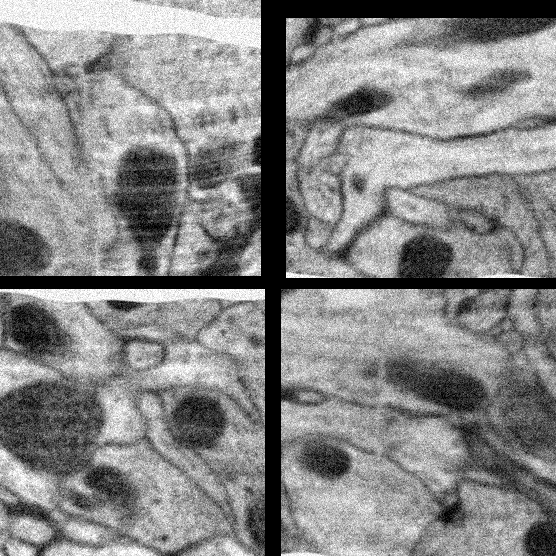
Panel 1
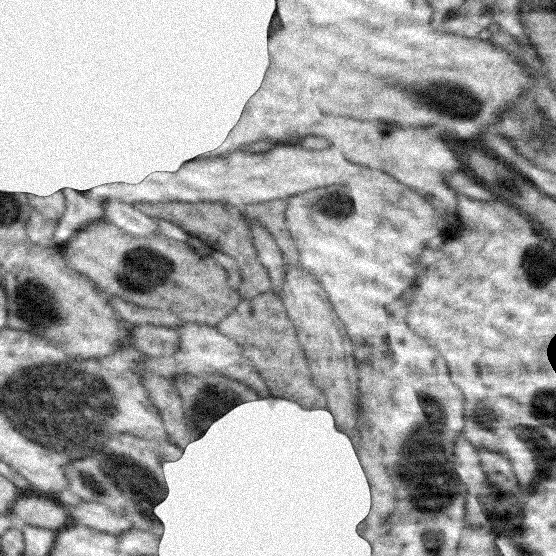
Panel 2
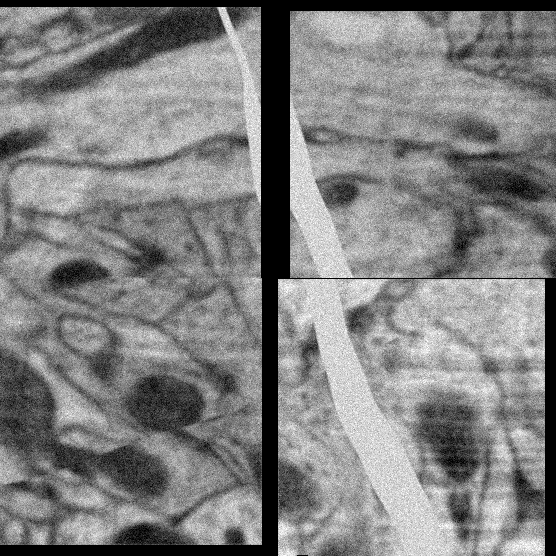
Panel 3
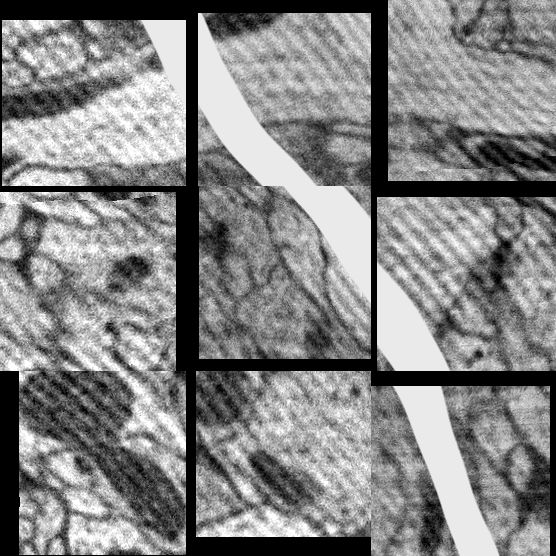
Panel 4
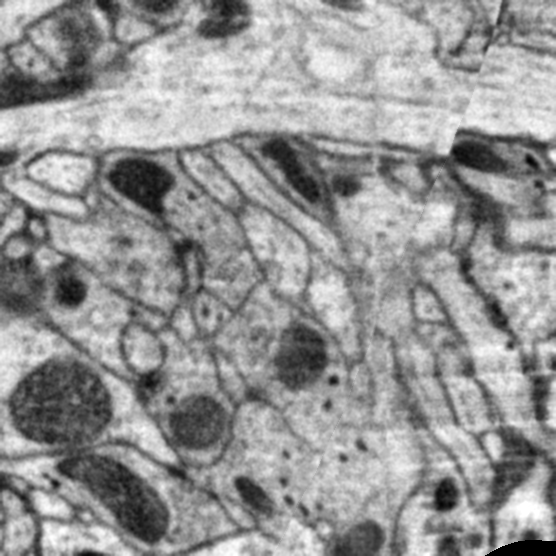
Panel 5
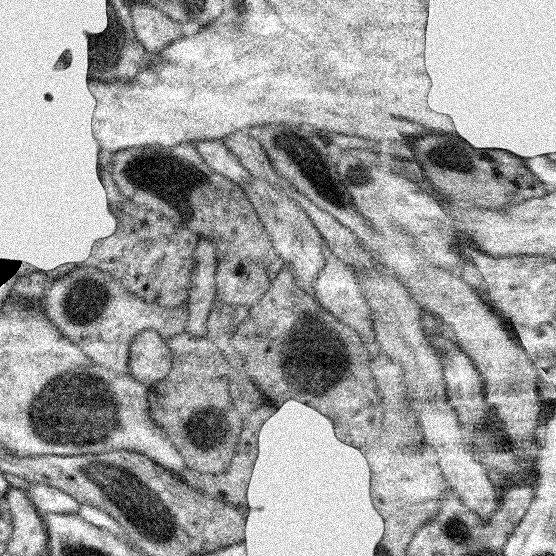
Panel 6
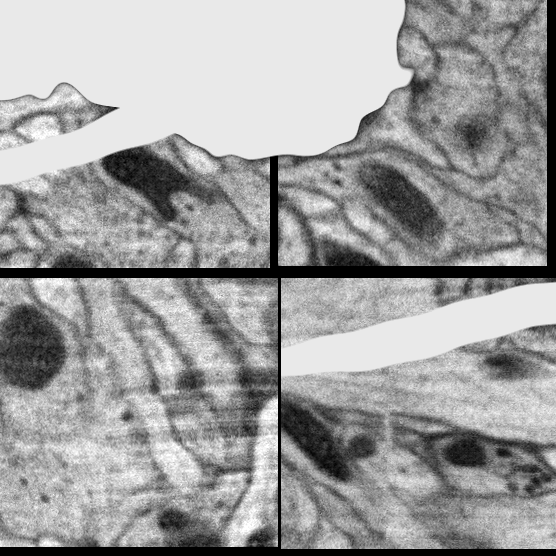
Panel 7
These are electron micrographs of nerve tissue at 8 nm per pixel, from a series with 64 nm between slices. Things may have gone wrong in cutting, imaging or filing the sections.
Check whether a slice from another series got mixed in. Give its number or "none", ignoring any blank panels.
none

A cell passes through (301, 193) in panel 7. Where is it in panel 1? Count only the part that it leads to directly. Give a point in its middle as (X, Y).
(78, 530)

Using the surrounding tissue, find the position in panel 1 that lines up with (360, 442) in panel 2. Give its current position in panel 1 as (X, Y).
(80, 172)

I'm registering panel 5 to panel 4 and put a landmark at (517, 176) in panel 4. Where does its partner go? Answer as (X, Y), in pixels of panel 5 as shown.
(469, 181)

